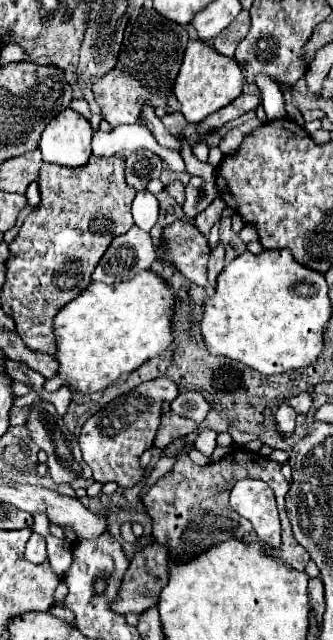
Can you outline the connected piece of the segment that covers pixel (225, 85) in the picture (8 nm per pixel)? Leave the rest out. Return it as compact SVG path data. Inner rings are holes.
M192 39L188 43L184 63L182 63L176 83L174 83L174 95L182 105L180 111L184 113L184 117L190 123L198 123L204 117L208 117L210 113L232 103L242 93L242 87L244 87L244 73L242 73L240 65L236 63L236 59L218 53L212 45L200 41L200 39Z

